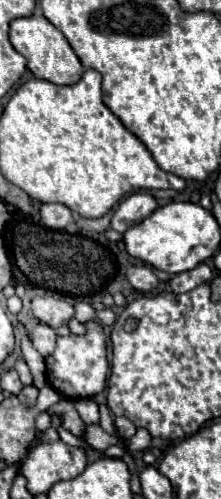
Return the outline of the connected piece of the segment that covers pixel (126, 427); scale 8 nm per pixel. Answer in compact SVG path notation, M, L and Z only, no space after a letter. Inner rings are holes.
M125 416L115 418L115 428L117 428L119 436L123 436L123 438L131 438L131 436L137 432L135 424L133 424L129 418L125 418Z

